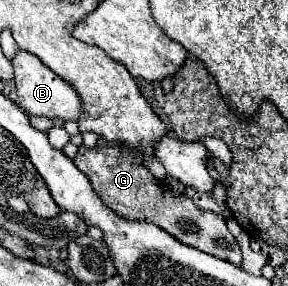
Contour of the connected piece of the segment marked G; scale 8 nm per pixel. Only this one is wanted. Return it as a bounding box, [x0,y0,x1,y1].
[74,146,242,266]

